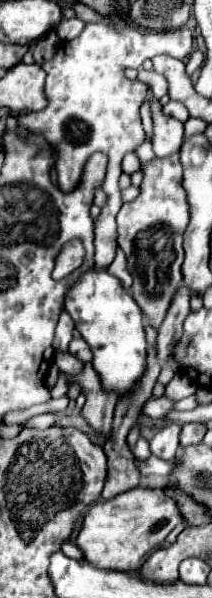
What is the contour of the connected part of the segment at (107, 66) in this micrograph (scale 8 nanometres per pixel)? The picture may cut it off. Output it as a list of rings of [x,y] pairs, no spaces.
[[[86,24],[78,38],[60,44],[56,56],[42,64],[48,74],[44,86],[48,106],[44,110],[20,116],[20,126],[42,134],[56,148],[56,174],[60,190],[70,192],[76,188],[84,162],[94,152],[106,152],[110,158],[108,176],[102,185],[102,190],[108,194],[108,202],[101,209],[94,230],[96,270],[106,270],[114,260],[118,236],[116,216],[122,208],[122,192],[116,192],[114,182],[116,168],[120,170],[124,154],[136,152],[136,148],[146,140],[140,106],[148,94],[148,86],[136,80],[128,80],[124,76],[124,68],[140,68],[146,58],[154,58],[158,54],[170,54],[182,60],[192,50],[194,42],[188,28],[142,34],[140,28],[124,28],[122,32],[116,32],[104,24]]]

